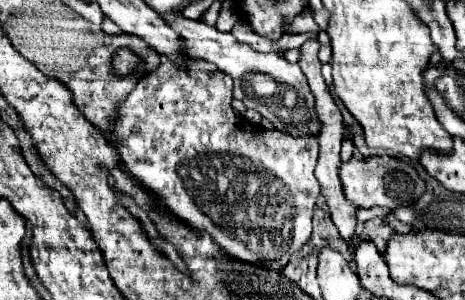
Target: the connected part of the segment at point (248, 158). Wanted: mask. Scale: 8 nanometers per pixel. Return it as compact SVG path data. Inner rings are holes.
M168 57L160 59L160 67L140 77L134 91L118 103L108 131L124 171L188 227L208 233L228 257L282 271L284 263L304 247L312 233L312 211L320 195L320 185L314 177L318 161L316 139L266 131L240 119L230 107L232 79L212 63L204 59L188 59L188 63L172 63Z

